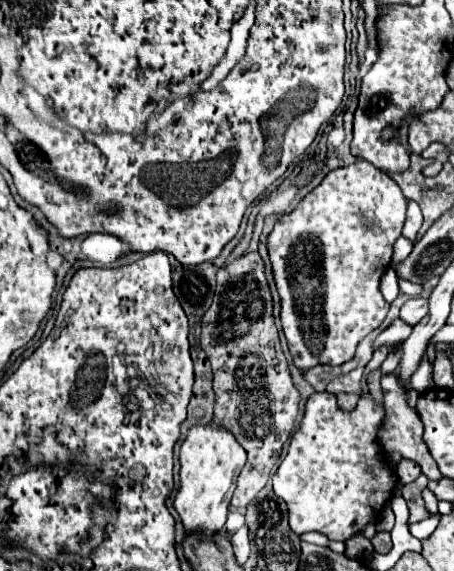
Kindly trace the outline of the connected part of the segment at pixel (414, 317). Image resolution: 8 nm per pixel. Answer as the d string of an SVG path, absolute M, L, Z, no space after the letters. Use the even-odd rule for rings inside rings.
M412 298L412 300L408 300L402 306L402 310L400 310L400 318L404 322L408 322L410 326L418 324L426 314L428 314L428 300L424 300L424 298Z

